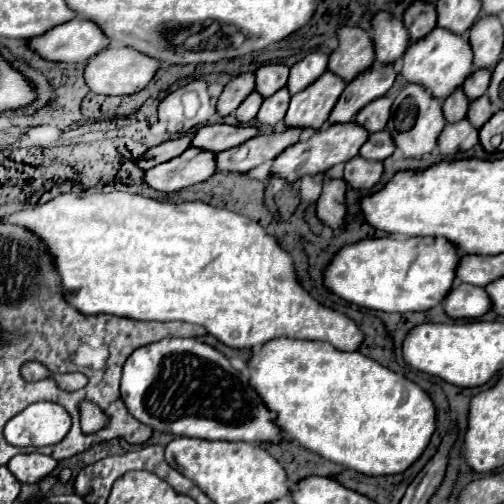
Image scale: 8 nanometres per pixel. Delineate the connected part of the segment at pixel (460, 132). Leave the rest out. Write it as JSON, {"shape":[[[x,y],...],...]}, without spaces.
{"shape":[[[460,119],[456,123],[446,123],[444,131],[440,131],[440,139],[436,149],[440,155],[456,155],[460,151],[468,151],[478,143],[478,129],[468,123],[468,119]]]}

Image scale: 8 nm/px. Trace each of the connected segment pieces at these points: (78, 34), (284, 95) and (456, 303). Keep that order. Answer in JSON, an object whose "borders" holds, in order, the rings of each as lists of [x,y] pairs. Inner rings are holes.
{"borders":[[[[72,19],[70,23],[60,23],[60,27],[52,27],[52,31],[46,31],[46,35],[36,35],[26,41],[28,49],[36,55],[40,55],[46,61],[66,61],[66,63],[82,63],[96,55],[100,49],[108,45],[108,39],[104,33],[90,23],[88,19]]],[[[288,89],[284,91],[276,91],[276,95],[270,95],[268,99],[262,101],[262,107],[256,115],[258,123],[268,123],[268,125],[276,125],[284,119],[286,109],[288,109],[288,101],[290,101],[290,93]]],[[[468,283],[454,285],[452,291],[442,301],[444,313],[452,319],[462,317],[480,317],[490,311],[490,299],[482,287],[474,287]]]]}

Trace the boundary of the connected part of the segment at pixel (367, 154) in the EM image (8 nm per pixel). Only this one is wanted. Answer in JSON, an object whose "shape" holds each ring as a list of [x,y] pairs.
{"shape":[[[376,131],[368,137],[368,141],[360,147],[360,155],[368,161],[384,161],[394,153],[394,143],[388,131]]]}

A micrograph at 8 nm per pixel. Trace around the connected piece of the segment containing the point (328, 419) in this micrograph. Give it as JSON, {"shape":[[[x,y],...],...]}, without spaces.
{"shape":[[[274,339],[250,353],[246,371],[250,387],[278,415],[274,423],[290,441],[358,473],[394,475],[406,471],[422,455],[434,433],[434,403],[430,397],[416,383],[356,351],[344,353],[322,341]]]}

